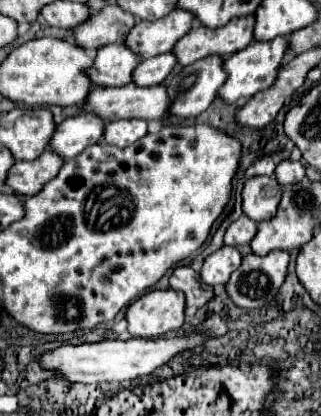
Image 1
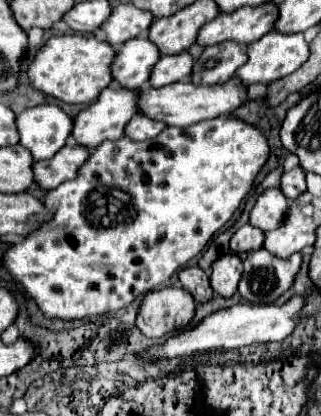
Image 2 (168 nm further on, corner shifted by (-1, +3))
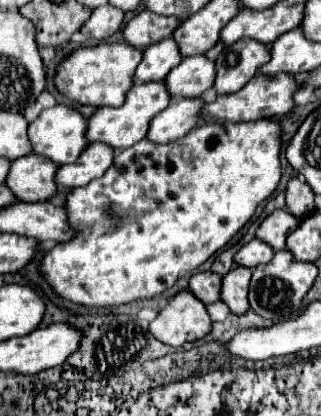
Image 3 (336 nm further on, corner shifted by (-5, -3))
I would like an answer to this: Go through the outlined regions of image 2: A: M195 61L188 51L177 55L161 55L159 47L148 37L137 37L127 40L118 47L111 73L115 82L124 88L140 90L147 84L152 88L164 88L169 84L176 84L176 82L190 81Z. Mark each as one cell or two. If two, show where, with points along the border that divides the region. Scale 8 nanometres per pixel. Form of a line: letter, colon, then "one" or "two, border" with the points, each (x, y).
A: two, border (161, 55), (152, 67), (147, 80), (148, 83)

